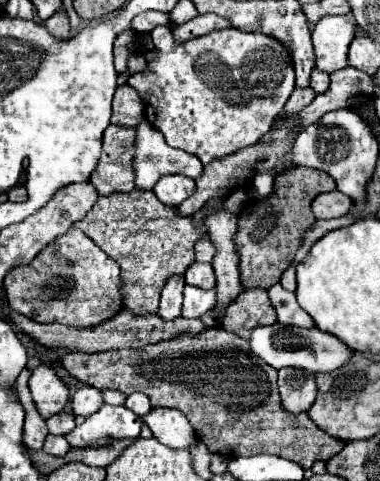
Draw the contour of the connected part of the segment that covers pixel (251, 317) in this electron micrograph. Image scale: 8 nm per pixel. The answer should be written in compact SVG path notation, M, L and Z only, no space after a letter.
M245 289L237 301L233 301L227 311L225 311L225 319L223 319L223 329L237 333L239 337L249 339L255 327L261 325L273 325L277 323L275 317L275 309L267 297L265 289Z

